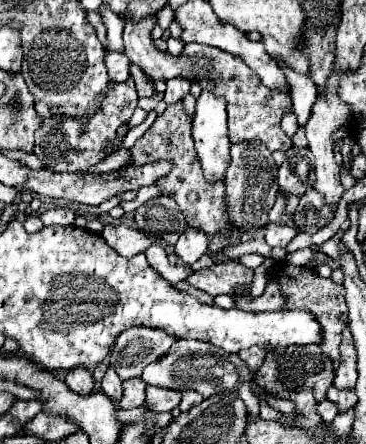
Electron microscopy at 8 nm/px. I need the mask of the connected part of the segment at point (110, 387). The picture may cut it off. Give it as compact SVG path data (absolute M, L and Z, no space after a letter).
M109 367L109 371L105 373L105 377L103 377L103 381L101 381L101 389L103 389L103 393L105 393L107 397L111 397L115 403L123 397L121 379L119 379L119 375L115 373L113 367Z

